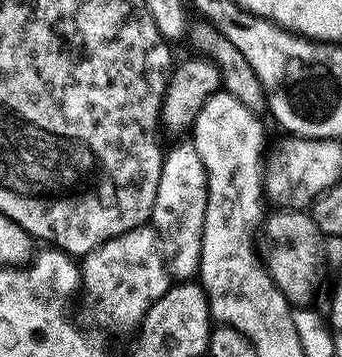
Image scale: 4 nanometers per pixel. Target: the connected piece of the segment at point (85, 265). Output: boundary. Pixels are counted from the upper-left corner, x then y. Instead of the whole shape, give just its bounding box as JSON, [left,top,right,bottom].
[80,224,172,334]

